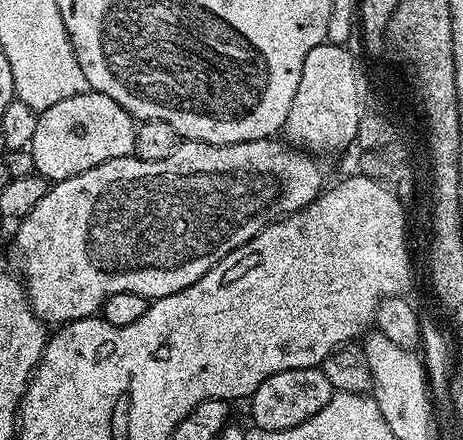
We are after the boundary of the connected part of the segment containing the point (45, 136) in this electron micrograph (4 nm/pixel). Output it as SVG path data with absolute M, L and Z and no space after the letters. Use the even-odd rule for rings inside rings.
M93 91L72 95L72 99L64 99L61 103L55 103L38 113L36 135L32 135L29 147L32 159L35 160L34 172L53 183L80 175L105 161L129 157L136 147L137 130L135 118L131 117L128 111L124 111L124 107L116 103L116 99L108 99L108 95Z

